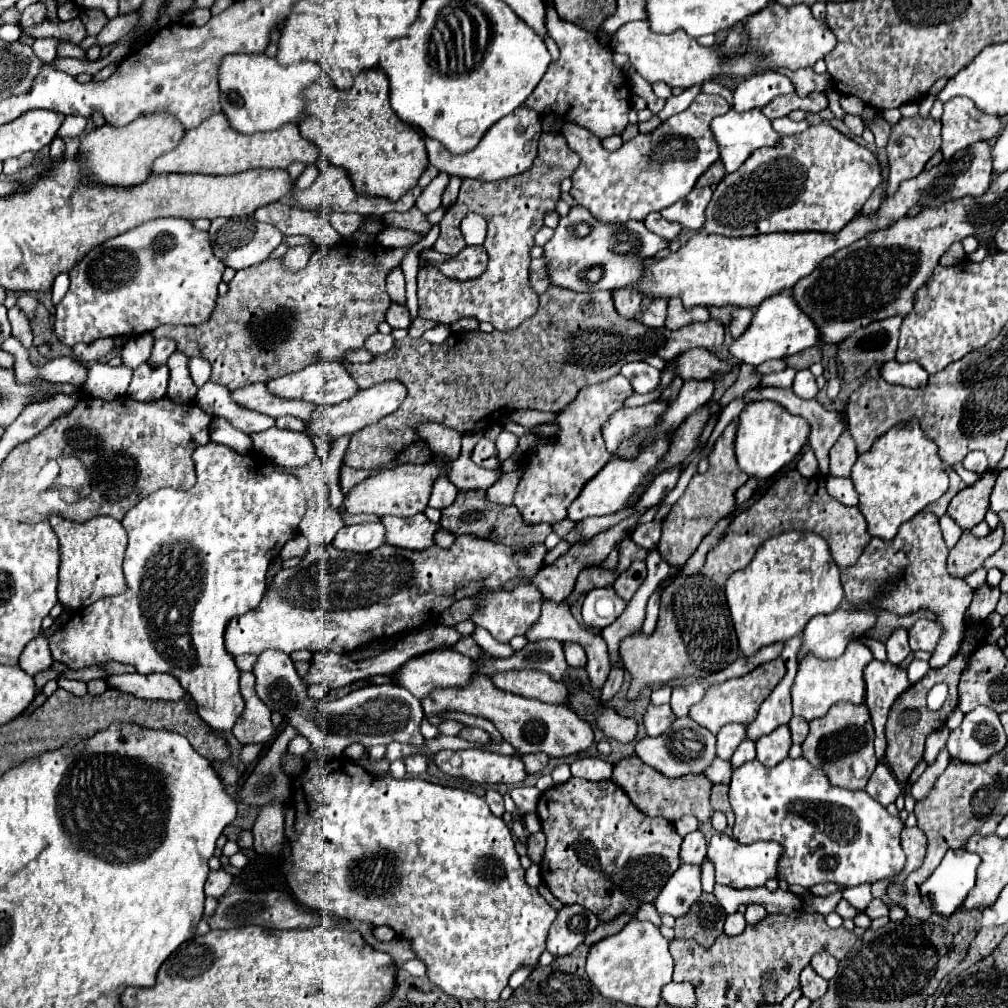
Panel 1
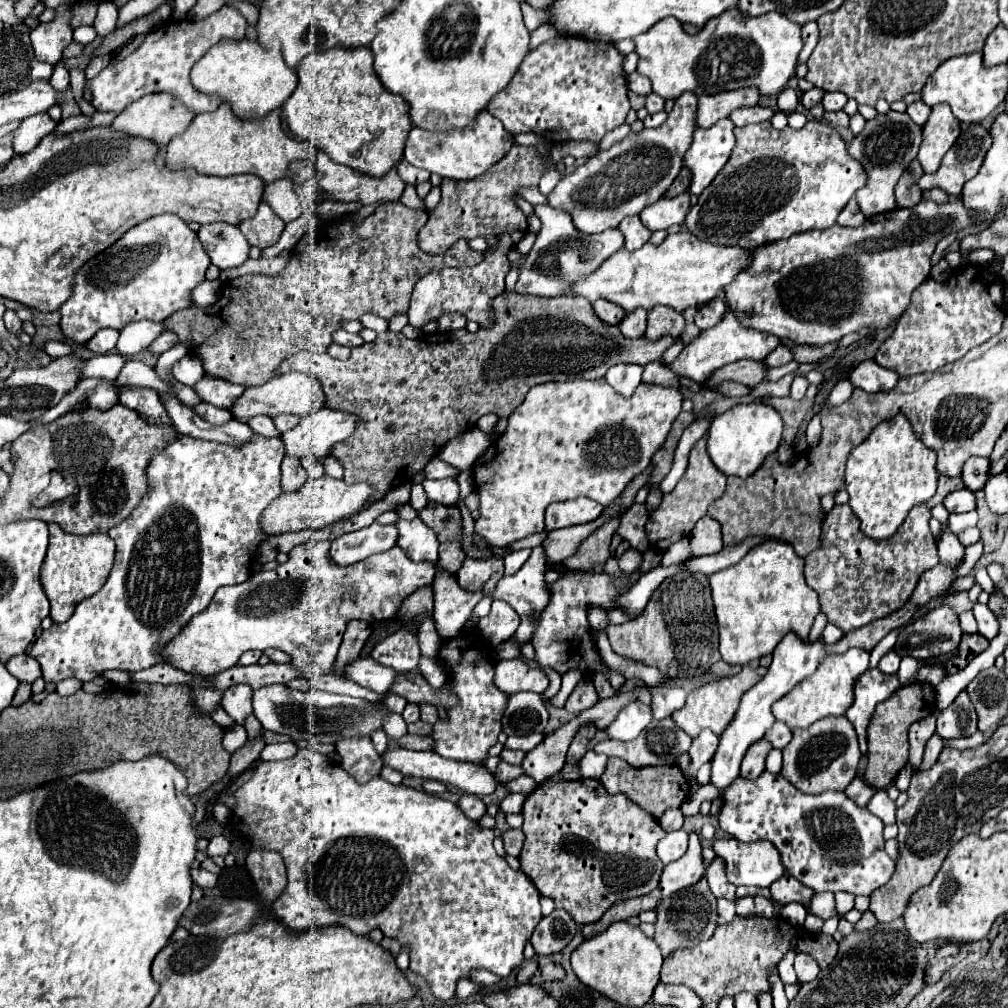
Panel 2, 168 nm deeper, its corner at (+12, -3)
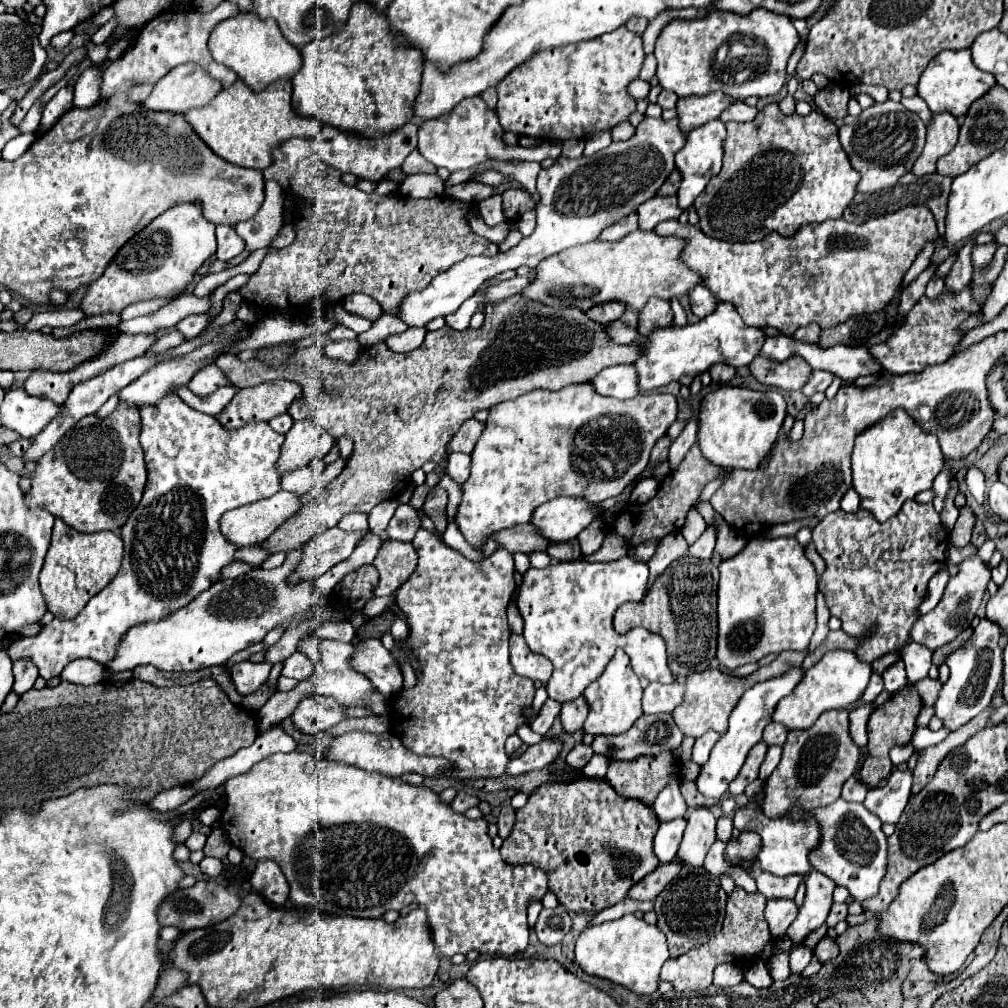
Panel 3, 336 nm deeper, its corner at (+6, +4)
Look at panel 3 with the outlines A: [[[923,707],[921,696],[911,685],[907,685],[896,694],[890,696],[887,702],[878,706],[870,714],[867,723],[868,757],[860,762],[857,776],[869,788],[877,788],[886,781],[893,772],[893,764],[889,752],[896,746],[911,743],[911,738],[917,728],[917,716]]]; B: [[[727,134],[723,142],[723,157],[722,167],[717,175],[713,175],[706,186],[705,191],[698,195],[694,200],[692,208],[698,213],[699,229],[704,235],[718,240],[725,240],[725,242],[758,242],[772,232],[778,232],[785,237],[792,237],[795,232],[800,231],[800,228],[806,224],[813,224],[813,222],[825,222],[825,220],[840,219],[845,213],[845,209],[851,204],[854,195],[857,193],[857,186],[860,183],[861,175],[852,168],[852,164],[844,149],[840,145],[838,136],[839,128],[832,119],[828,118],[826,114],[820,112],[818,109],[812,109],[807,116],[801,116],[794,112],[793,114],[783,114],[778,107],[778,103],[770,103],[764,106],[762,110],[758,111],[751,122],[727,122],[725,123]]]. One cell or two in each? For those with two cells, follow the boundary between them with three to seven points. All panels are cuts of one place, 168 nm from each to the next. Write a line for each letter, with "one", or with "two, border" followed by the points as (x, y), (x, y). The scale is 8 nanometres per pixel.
A: one
B: one

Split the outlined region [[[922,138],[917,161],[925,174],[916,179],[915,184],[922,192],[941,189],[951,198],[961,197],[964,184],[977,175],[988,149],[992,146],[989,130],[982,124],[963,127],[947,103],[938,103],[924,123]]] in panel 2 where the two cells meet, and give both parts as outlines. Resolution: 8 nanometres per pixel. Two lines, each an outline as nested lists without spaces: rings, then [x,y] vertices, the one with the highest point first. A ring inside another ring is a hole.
[[[938,103],[932,108],[923,126],[923,139],[917,156],[925,174],[935,173],[940,168],[944,155],[958,140],[961,131],[963,125],[947,103]]]
[[[982,124],[964,126],[958,140],[953,143],[951,149],[944,155],[940,168],[935,173],[921,175],[921,177],[916,179],[915,184],[922,192],[941,189],[941,191],[947,193],[951,198],[961,197],[964,184],[977,175],[990,146],[992,146],[990,132]]]

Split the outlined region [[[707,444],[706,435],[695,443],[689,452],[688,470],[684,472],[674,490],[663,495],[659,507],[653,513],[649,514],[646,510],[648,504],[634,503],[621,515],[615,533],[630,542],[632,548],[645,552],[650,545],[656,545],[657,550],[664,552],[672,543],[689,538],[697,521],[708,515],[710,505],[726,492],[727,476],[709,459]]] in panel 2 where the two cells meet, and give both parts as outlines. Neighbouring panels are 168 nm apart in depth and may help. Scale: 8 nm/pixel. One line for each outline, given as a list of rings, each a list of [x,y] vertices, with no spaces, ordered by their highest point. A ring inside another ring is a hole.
[[[706,435],[695,443],[694,448],[689,452],[688,470],[684,472],[684,476],[678,481],[674,490],[663,495],[659,507],[649,514],[645,531],[649,544],[656,545],[657,550],[664,552],[672,543],[689,538],[697,521],[708,515],[710,505],[726,492],[727,476],[724,476],[712,463],[712,459],[709,459],[707,444]]]
[[[634,503],[621,515],[616,532],[622,539],[630,542],[630,546],[638,551],[645,552],[650,548],[645,531],[646,522],[649,521],[649,513],[646,510],[648,504]]]

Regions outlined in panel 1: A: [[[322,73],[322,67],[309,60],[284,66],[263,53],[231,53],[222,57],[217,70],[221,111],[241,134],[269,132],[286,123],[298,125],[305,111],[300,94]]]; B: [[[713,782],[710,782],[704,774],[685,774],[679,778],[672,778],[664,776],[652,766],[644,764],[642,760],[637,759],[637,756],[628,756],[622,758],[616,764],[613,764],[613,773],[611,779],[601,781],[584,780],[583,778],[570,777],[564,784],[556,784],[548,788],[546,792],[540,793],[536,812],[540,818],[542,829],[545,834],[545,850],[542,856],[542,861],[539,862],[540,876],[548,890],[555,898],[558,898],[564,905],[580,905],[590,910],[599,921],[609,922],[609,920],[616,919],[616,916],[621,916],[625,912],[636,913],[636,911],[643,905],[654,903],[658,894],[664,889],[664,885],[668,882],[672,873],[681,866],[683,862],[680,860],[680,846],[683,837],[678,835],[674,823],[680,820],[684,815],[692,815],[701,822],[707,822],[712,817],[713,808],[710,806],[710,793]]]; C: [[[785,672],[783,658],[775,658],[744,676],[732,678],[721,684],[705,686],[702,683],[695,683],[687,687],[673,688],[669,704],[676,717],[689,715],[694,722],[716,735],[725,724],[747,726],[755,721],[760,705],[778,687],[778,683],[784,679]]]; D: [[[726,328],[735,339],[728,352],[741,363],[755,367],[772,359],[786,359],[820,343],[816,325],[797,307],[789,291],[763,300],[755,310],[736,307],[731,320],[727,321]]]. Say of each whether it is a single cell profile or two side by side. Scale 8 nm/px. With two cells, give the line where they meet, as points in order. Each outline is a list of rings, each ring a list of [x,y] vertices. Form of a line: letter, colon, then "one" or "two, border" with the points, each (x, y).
A: one
B: two, border (610, 779), (641, 811), (652, 816), (659, 815), (665, 817), (673, 823)
C: two, border (707, 686), (701, 698), (688, 710), (689, 714)
D: two, border (754, 310), (748, 325), (740, 335), (734, 338)

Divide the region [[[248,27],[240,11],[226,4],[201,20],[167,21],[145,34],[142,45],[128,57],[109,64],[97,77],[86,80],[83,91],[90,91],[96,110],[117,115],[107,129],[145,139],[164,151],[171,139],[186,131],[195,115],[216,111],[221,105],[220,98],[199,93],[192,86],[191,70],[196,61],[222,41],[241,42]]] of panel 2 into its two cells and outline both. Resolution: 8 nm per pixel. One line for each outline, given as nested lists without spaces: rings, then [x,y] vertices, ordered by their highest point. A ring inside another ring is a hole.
[[[226,4],[201,20],[170,20],[145,34],[142,45],[125,59],[109,64],[97,77],[88,79],[83,91],[90,91],[91,104],[96,110],[116,114],[144,95],[168,93],[179,99],[193,116],[216,111],[220,98],[199,93],[191,83],[191,70],[196,61],[211,47],[225,40],[241,42],[246,37],[248,21],[240,11]]]
[[[155,93],[144,95],[132,102],[107,125],[107,129],[122,133],[127,137],[145,139],[164,151],[170,140],[184,133],[193,120],[192,111],[189,111],[179,99],[168,93]]]

